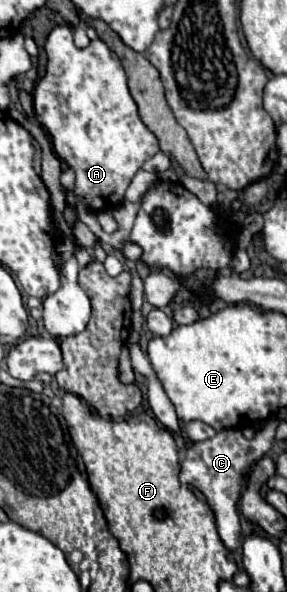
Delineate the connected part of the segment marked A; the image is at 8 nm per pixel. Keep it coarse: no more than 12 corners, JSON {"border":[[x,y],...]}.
{"border":[[57,26],[35,116],[75,198],[115,210],[159,142],[119,58]]}

